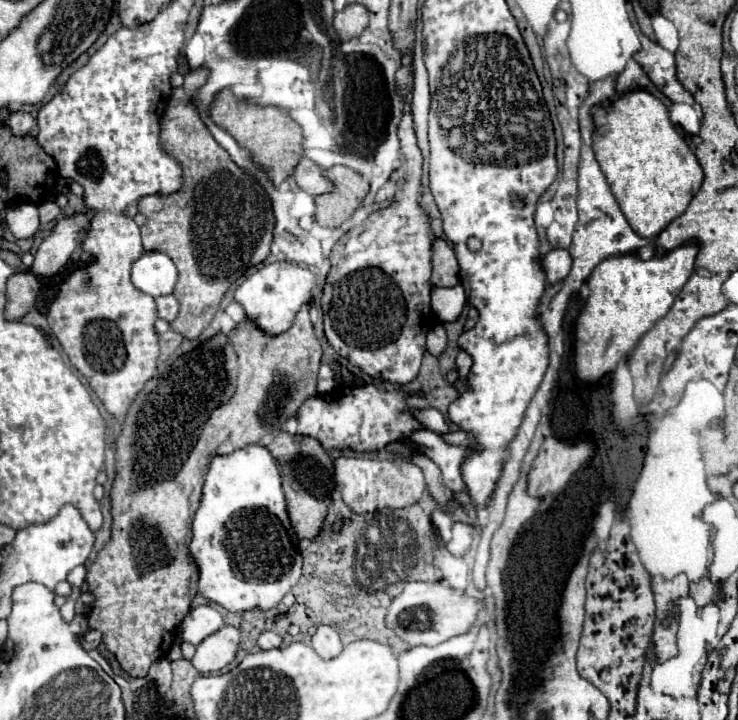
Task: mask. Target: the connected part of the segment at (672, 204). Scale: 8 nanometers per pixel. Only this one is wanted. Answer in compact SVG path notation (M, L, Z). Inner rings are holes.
M630 91L608 107L594 107L592 113L598 125L594 133L596 157L612 193L630 227L640 237L654 239L686 211L704 181L704 171L674 129L666 105L648 91Z

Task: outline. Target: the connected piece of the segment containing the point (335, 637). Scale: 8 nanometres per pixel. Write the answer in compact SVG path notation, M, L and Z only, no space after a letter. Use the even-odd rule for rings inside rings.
M320 625L316 629L316 633L312 637L312 647L322 659L334 659L344 649L344 645L340 641L340 635L328 625Z

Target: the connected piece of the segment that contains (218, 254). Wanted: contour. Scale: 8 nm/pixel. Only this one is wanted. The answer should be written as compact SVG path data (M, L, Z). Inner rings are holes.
M198 67L184 75L184 93L178 95L178 89L174 89L170 103L164 111L164 117L160 121L162 133L160 141L164 143L164 149L180 161L184 167L184 187L170 197L160 197L160 195L148 195L138 201L140 213L146 215L146 225L142 227L142 243L146 251L160 251L166 253L174 265L178 267L178 283L174 297L180 303L180 313L178 317L170 323L170 327L178 333L182 333L186 339L196 339L214 319L214 313L218 311L218 305L228 291L228 287L240 279L252 265L262 263L270 255L270 245L272 245L272 231L274 231L274 211L272 211L272 201L264 187L248 175L244 169L240 169L232 157L216 143L208 127L204 125L190 93L196 93L208 79L210 71L208 67Z

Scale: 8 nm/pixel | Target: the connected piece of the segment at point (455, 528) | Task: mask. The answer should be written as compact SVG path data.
M454 523L452 525L452 541L446 545L446 549L452 555L466 555L470 551L470 543L472 543L472 527L464 525L464 523Z

